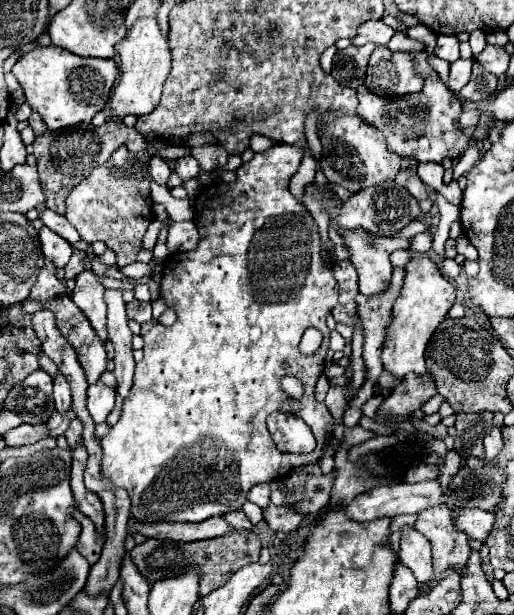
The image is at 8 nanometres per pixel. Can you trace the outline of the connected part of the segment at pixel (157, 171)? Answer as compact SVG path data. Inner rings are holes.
M154 156L148 166L150 166L150 178L156 184L166 184L168 182L168 176L172 174L172 170L170 170L170 166L168 166L168 162L164 158Z

